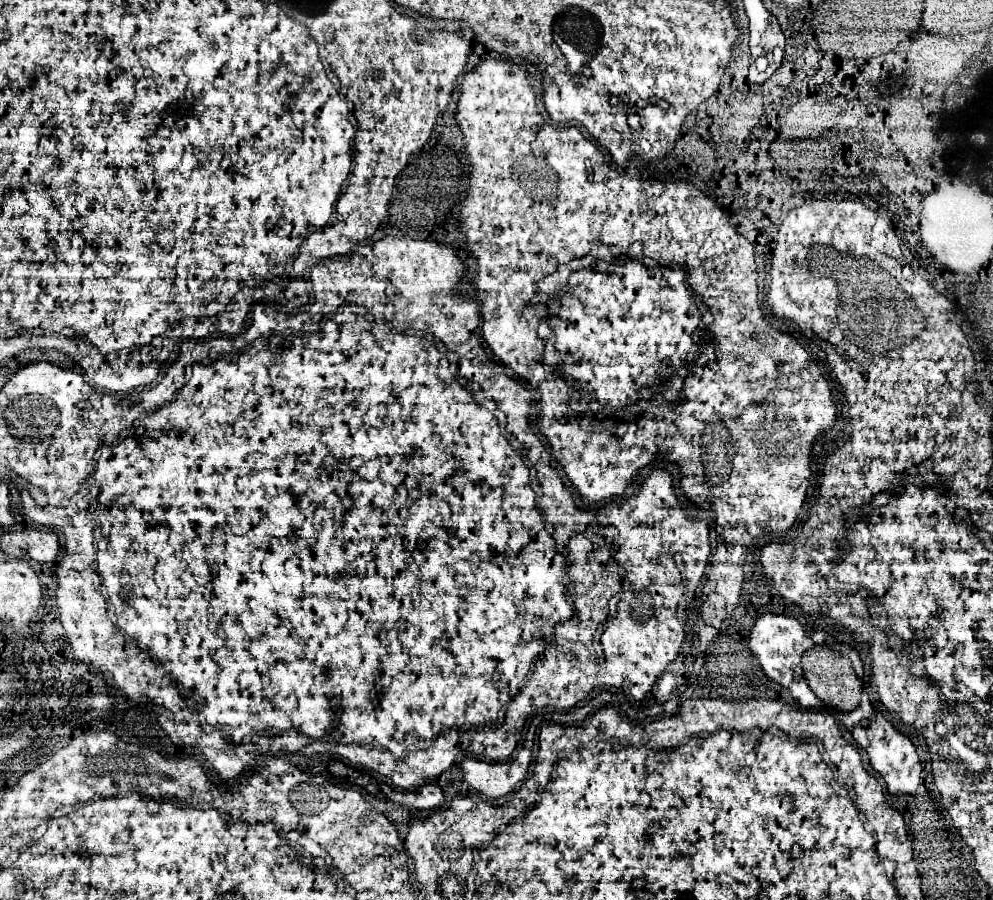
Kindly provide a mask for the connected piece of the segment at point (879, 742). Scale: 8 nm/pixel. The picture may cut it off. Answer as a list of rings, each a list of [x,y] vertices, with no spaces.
[[[861,700],[859,708],[855,708],[853,712],[845,712],[843,724],[849,728],[855,742],[867,752],[871,768],[883,776],[889,794],[915,794],[921,782],[921,762],[919,762],[913,742],[907,736],[903,736],[899,730],[889,730],[889,722],[873,710],[869,700],[865,702]]]

